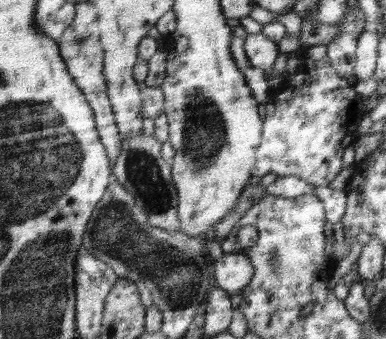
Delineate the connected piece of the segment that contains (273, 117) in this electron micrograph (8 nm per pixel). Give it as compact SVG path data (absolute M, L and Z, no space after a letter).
M326 55L319 60L305 57L305 64L309 64L309 92L307 94L293 94L289 100L281 102L267 102L266 122L263 126L262 144L257 150L257 160L254 162L253 173L263 177L272 172L277 176L293 175L304 179L309 184L327 186L331 180L341 172L341 158L345 148L355 140L357 132L357 114L364 115L362 110L364 98L353 90L353 84L339 74L335 66L329 66Z

